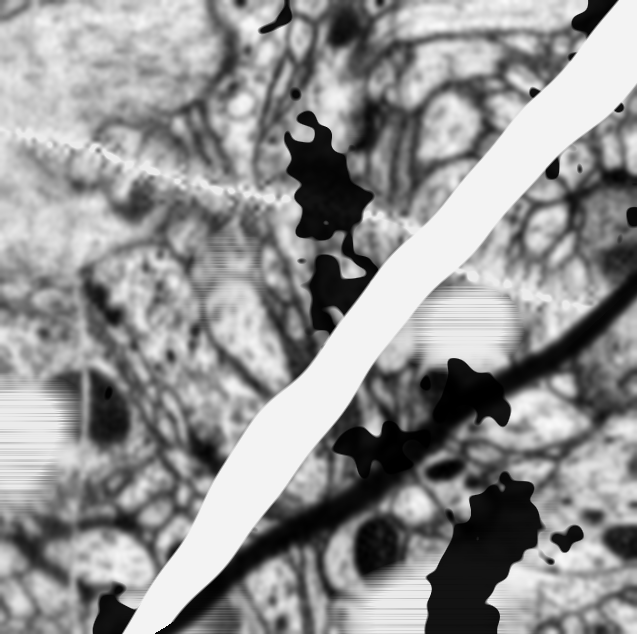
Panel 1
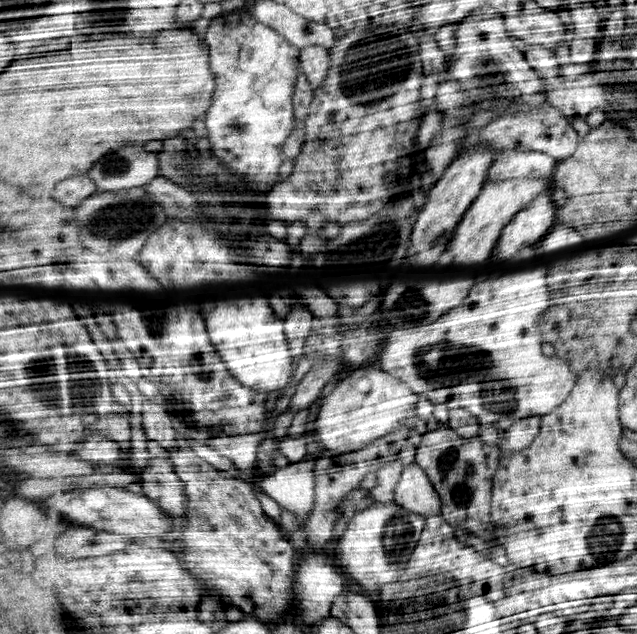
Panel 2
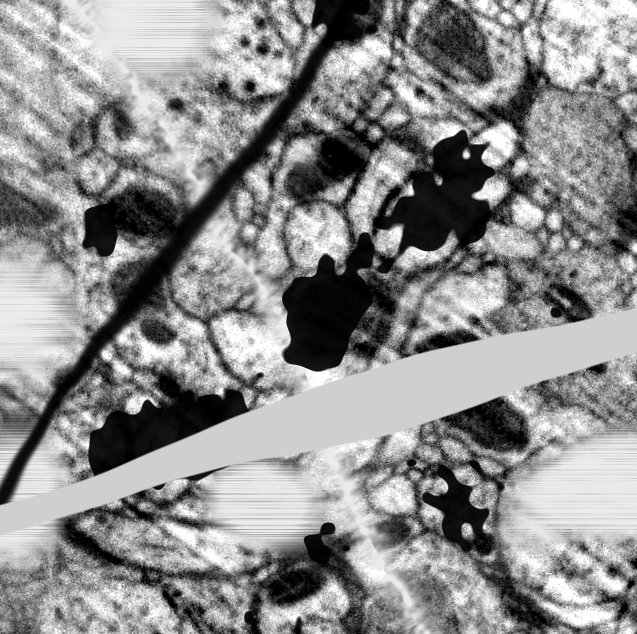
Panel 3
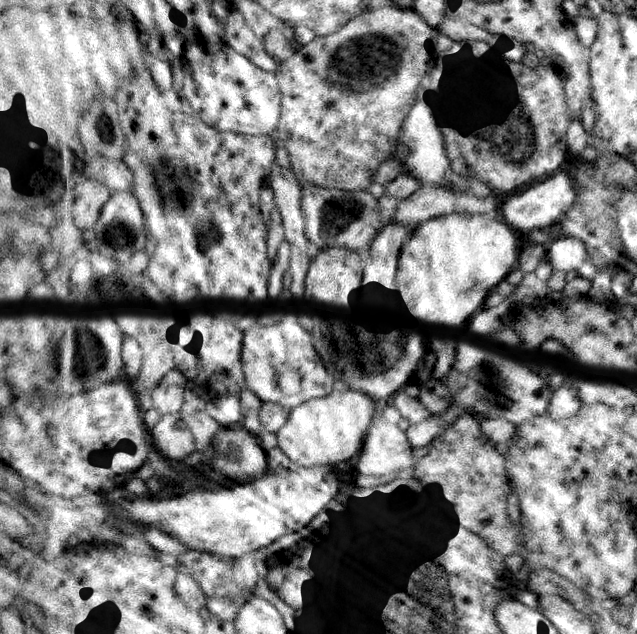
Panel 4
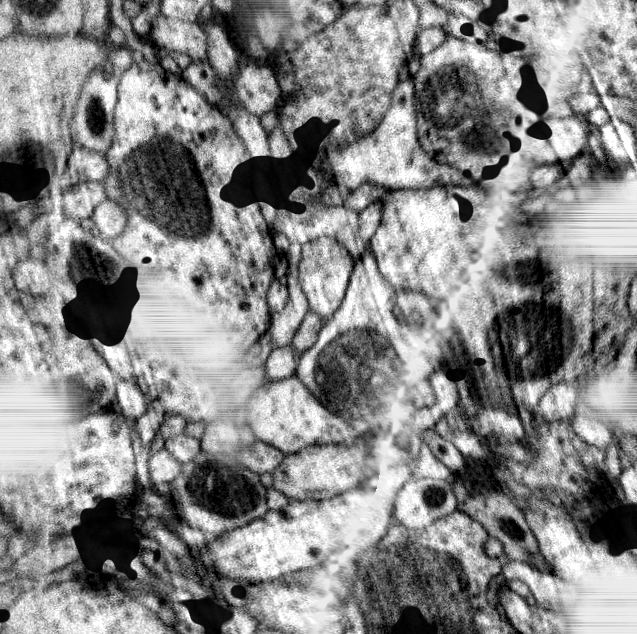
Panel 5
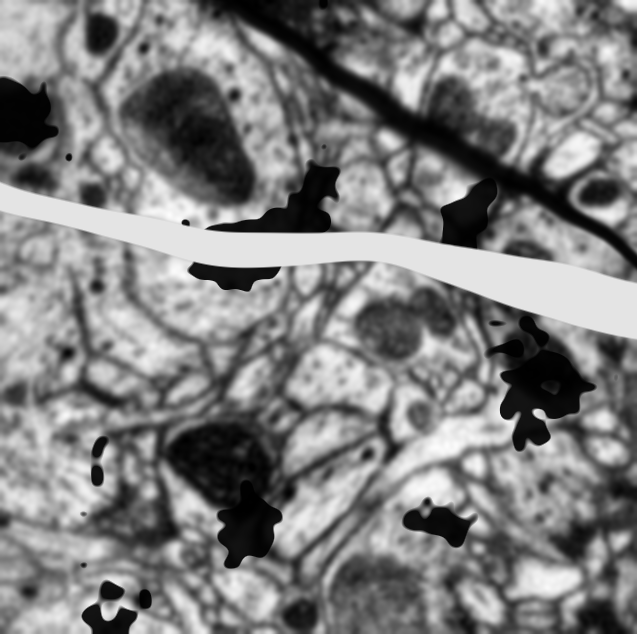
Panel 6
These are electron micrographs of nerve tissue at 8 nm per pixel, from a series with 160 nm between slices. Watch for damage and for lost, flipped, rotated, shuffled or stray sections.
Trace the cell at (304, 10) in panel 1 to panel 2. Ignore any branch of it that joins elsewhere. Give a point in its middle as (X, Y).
(297, 29)

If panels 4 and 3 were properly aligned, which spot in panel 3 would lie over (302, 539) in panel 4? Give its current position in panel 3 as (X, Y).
(300, 576)

